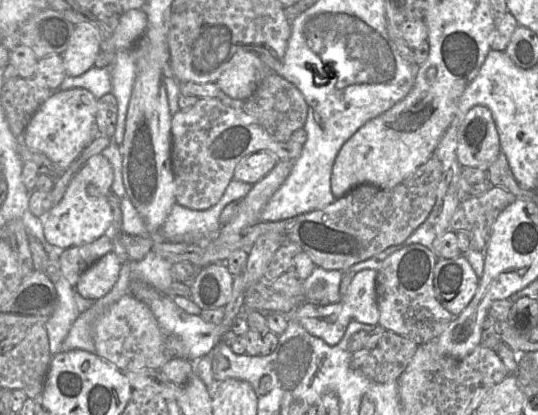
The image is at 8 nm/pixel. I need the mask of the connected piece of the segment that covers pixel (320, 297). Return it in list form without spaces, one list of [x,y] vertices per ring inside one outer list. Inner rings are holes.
[[[316,267],[313,273],[303,281],[304,301],[327,305],[340,300],[340,283],[343,271],[327,270]]]

